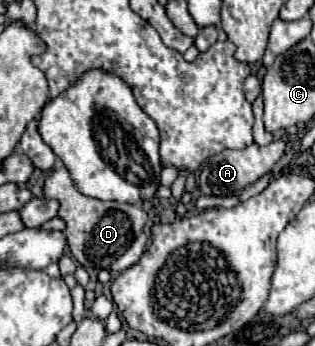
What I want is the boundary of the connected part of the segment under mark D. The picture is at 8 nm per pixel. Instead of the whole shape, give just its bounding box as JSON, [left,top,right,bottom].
[44,167,146,269]

